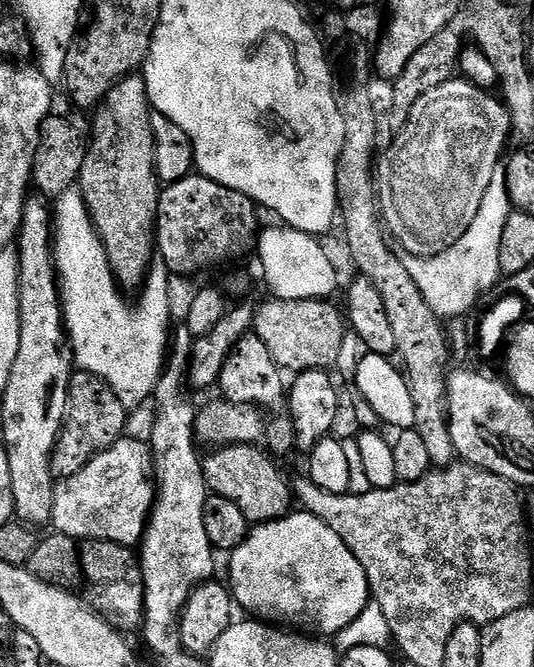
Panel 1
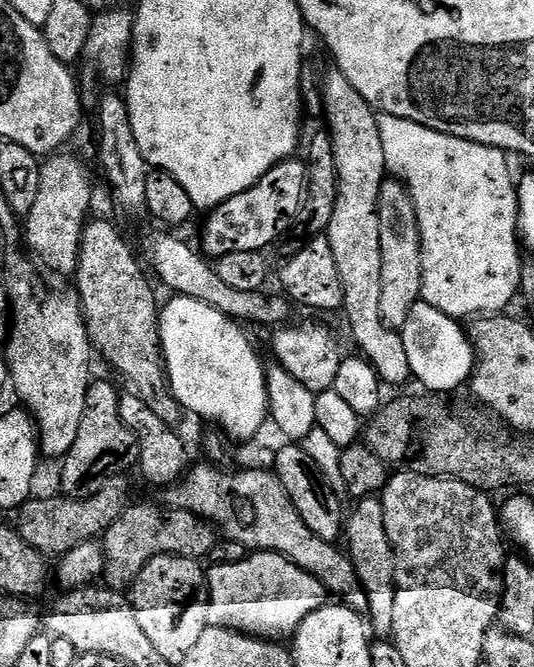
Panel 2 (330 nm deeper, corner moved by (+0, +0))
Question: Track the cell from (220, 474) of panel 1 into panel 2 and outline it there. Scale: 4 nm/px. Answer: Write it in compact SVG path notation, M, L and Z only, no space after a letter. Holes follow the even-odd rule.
M89 219L84 225L80 243L80 265L76 268L74 287L80 294L80 306L84 310L84 321L93 349L108 359L114 371L124 375L125 382L132 387L129 389L138 399L146 402L146 406L150 406L162 422L176 426L182 417L182 409L172 396L168 370L164 367L164 354L160 346L161 309L158 304L156 308L153 281L141 257L137 256L110 221Z

